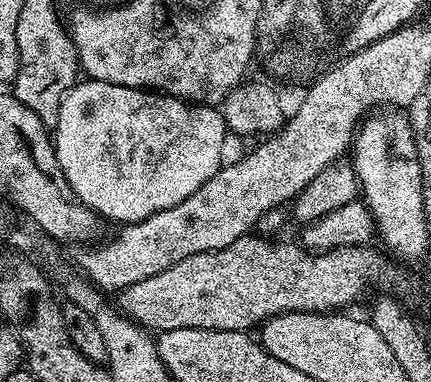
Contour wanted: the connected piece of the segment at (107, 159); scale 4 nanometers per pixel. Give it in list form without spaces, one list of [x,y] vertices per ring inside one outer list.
[[[91,78],[81,79],[64,95],[64,101],[54,125],[54,143],[58,166],[62,166],[62,174],[66,174],[66,182],[70,182],[74,194],[86,207],[92,209],[97,216],[105,221],[120,220],[119,222],[144,220],[150,214],[166,210],[178,202],[182,202],[190,194],[194,194],[198,190],[198,186],[206,183],[222,167],[220,155],[224,152],[224,136],[226,137],[224,117],[215,107],[197,106],[195,103],[185,102],[171,94],[157,94],[155,91],[142,88],[127,88]]]

